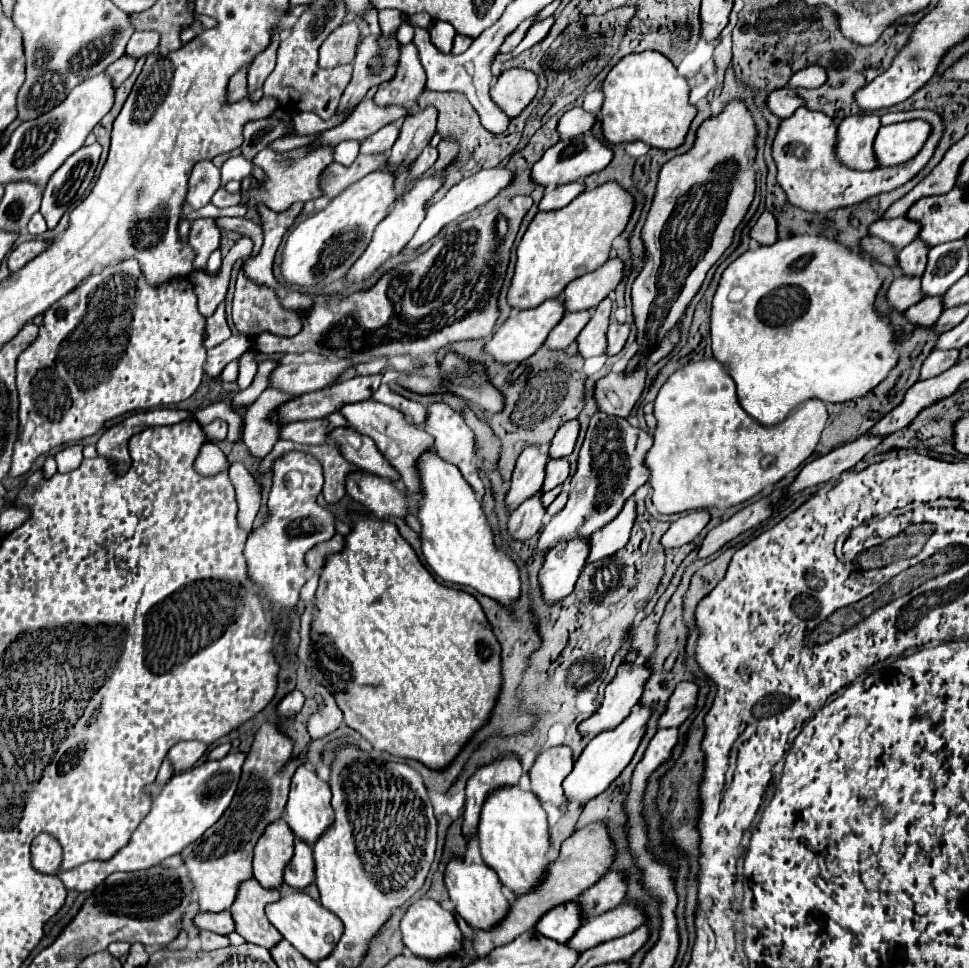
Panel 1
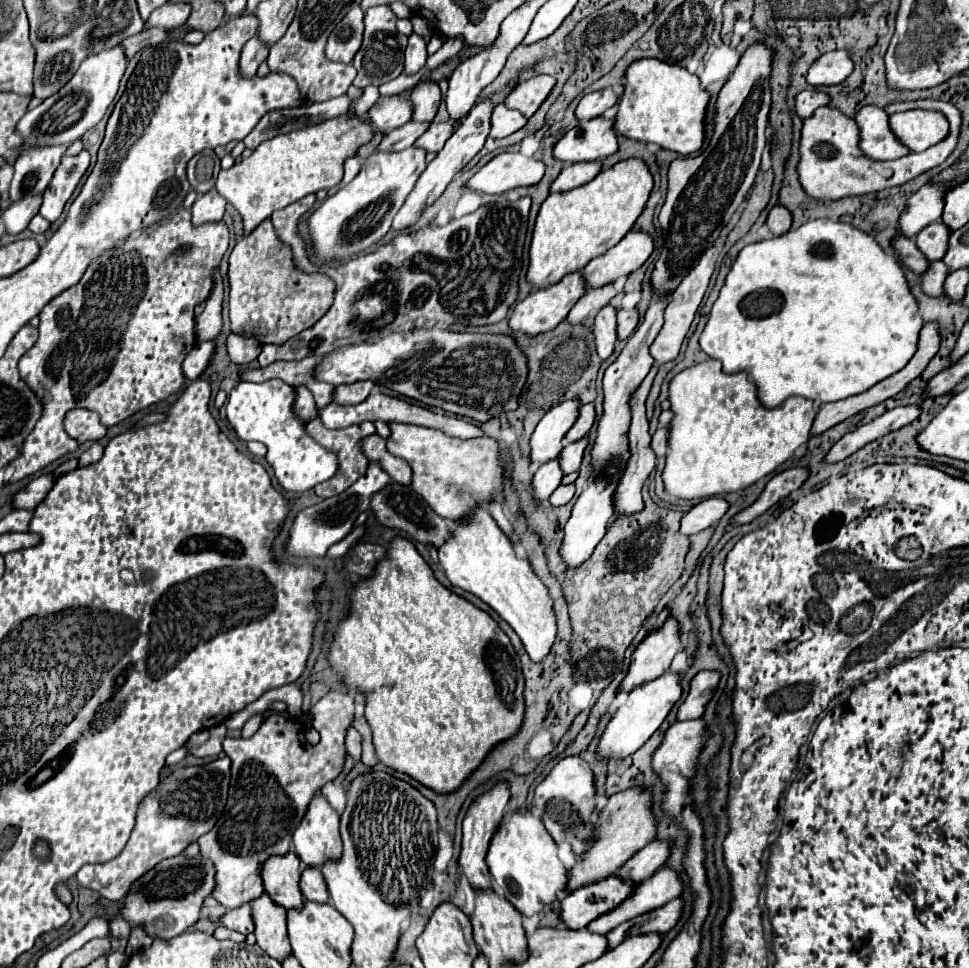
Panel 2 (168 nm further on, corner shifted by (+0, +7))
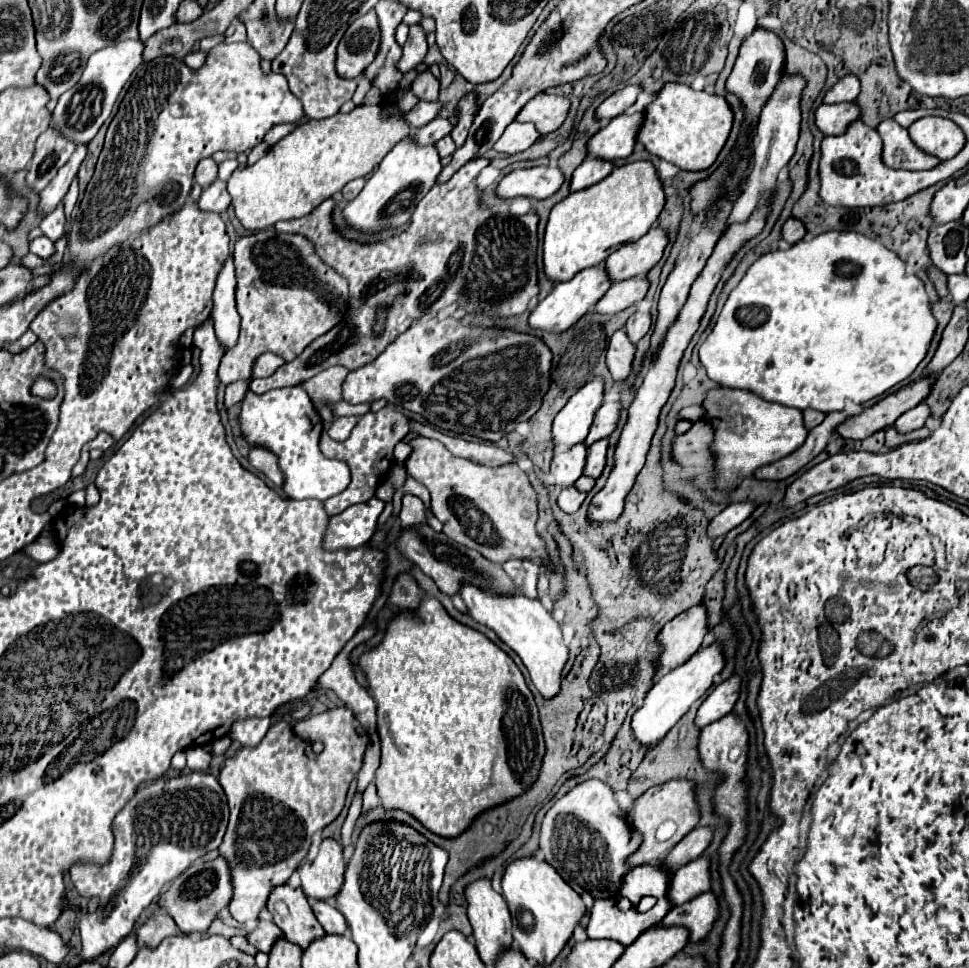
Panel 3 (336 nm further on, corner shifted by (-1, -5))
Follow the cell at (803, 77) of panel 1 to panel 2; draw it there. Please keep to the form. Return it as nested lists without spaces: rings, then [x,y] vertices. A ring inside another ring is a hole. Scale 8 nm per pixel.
[[[831,51],[821,55],[817,61],[811,63],[807,71],[807,83],[817,85],[839,85],[847,79],[847,75],[853,71],[853,63],[849,59],[847,51]]]

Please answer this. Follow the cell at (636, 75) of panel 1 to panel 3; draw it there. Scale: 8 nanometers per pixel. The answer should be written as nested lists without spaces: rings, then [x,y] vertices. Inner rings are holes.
[[[672,83],[656,95],[656,101],[646,107],[646,119],[638,133],[638,141],[660,159],[674,163],[684,171],[704,171],[720,155],[728,141],[734,123],[734,113],[728,101],[720,95],[692,91],[688,85]]]

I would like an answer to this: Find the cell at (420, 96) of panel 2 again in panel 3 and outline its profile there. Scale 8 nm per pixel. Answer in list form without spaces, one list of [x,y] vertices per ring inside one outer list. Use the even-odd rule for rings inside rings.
[[[426,69],[424,73],[420,73],[414,81],[412,81],[412,91],[424,99],[424,101],[436,101],[438,99],[438,79],[432,75],[430,69]]]

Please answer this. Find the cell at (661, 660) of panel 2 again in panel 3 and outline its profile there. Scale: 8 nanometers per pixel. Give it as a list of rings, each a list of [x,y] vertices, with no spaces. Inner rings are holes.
[[[696,605],[672,619],[658,635],[662,643],[662,655],[658,669],[674,669],[692,657],[708,633],[708,611],[706,605]]]

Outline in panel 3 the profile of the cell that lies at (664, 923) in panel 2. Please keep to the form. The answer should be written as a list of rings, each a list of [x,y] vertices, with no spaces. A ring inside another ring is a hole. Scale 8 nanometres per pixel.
[[[702,893],[694,897],[692,901],[686,901],[684,905],[676,905],[660,925],[684,925],[690,929],[690,943],[704,941],[708,933],[712,931],[712,925],[720,917],[720,905],[714,893]]]

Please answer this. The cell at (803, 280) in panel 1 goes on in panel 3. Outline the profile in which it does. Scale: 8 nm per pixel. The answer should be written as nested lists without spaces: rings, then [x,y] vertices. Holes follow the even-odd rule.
[[[828,231],[822,233],[810,241],[798,241],[792,245],[788,251],[770,251],[762,255],[744,275],[744,279],[738,283],[738,287],[730,293],[712,333],[700,347],[700,361],[708,373],[708,377],[722,385],[722,387],[732,387],[732,389],[748,389],[762,397],[764,401],[780,403],[786,407],[796,407],[796,409],[816,409],[822,413],[832,413],[832,411],[842,411],[846,401],[854,401],[858,405],[880,397],[884,391],[890,387],[902,383],[908,379],[914,369],[922,363],[922,359],[928,353],[930,341],[936,333],[938,321],[932,315],[932,305],[928,301],[928,295],[924,291],[924,283],[906,271],[906,263],[890,249],[886,249],[880,241],[874,241],[862,233],[856,231]]]

